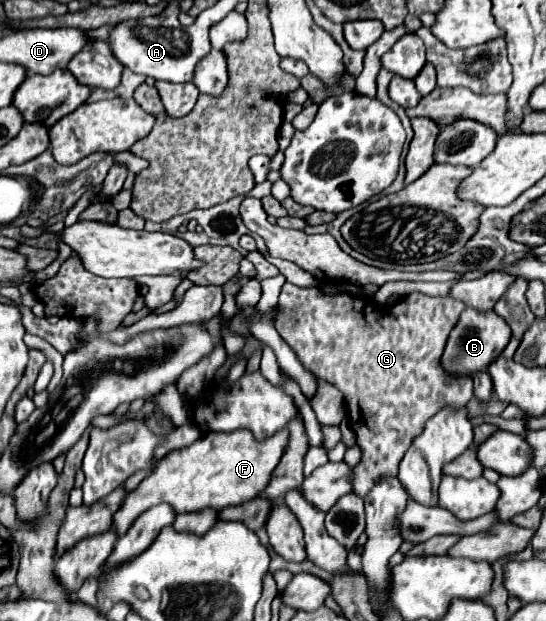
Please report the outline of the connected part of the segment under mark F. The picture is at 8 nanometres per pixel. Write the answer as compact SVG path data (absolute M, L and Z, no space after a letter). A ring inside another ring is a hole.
M250 430L234 432L208 432L194 444L168 452L132 492L128 492L122 508L114 514L112 530L122 536L130 524L148 508L162 502L170 504L178 514L198 512L204 508L222 510L226 506L244 504L264 492L268 486L276 464L280 462L284 450L288 448L288 430L280 430L264 442L252 438Z

